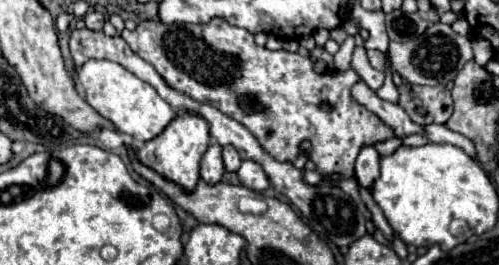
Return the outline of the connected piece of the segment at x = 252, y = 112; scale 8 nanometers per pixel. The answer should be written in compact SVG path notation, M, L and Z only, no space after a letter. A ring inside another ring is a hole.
M213 18L207 24L161 24L161 22L141 22L137 30L123 30L121 36L125 42L131 46L135 54L139 54L143 60L147 60L155 70L165 78L165 82L187 94L195 96L197 100L215 106L223 114L231 116L239 124L243 124L257 140L259 146L273 156L279 162L293 162L301 154L301 144L307 140L311 142L311 150L307 154L309 160L315 162L315 170L323 176L323 182L319 186L339 186L343 192L347 192L355 202L361 202L359 198L359 184L355 178L355 156L359 156L359 148L363 144L375 146L377 142L385 142L393 136L393 130L383 124L373 112L363 108L353 96L351 88L361 80L361 76L355 70L345 70L345 72L315 72L313 62L309 56L301 54L291 54L285 50L267 50L255 44L253 34L247 32L245 28L231 26L227 20ZM319 102L331 102L335 110L325 112L319 108ZM339 174L341 178L337 182L331 182L331 176Z

